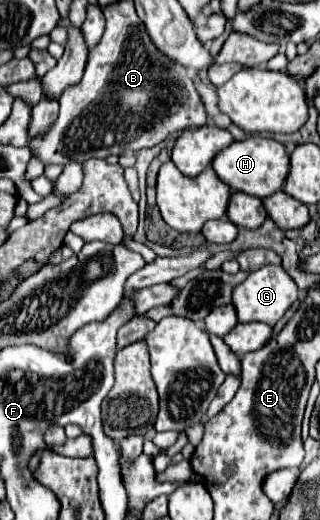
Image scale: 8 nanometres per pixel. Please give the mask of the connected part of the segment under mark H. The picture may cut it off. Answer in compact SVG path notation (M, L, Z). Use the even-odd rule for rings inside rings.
M250 136L242 142L232 142L228 150L222 150L214 162L212 168L216 170L218 178L228 184L234 192L244 192L256 198L268 198L284 188L288 170L290 170L290 156L286 154L286 148L268 136Z

